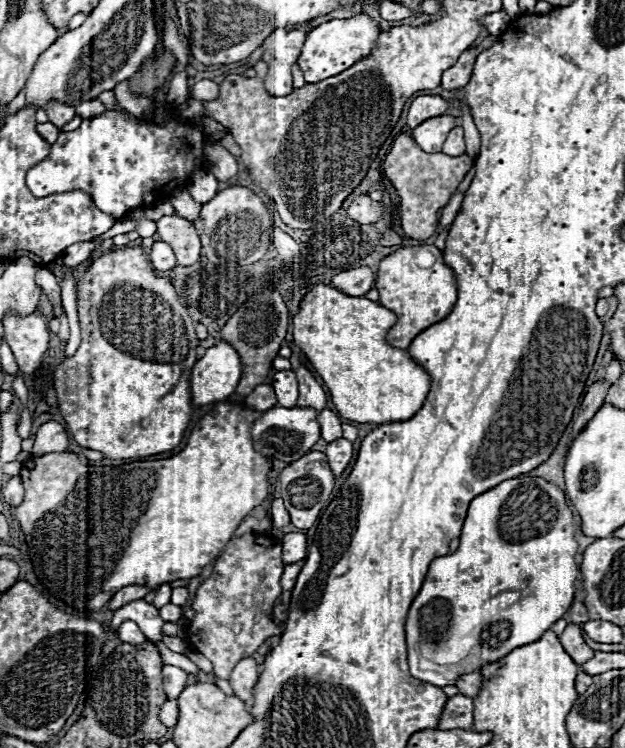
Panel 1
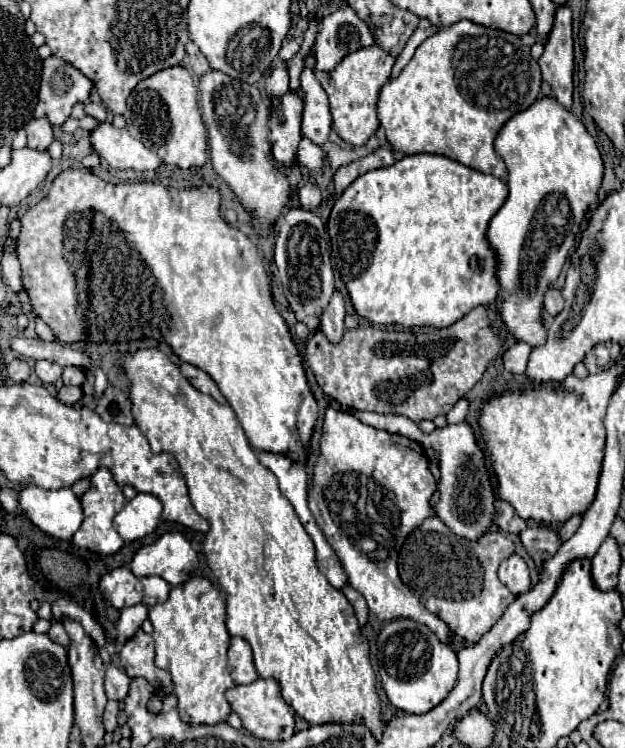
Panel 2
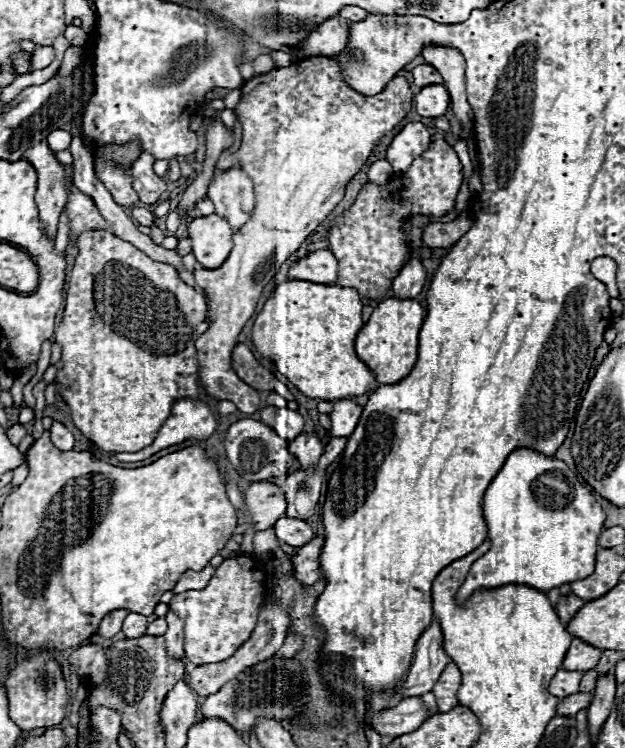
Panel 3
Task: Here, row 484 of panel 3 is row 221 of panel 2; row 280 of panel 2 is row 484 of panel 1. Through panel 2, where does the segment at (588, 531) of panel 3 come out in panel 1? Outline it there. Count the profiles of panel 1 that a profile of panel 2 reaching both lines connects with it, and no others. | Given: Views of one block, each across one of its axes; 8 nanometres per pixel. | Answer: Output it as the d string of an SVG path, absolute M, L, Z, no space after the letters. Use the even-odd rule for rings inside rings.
M518 476L500 482L492 490L476 496L470 502L468 516L464 520L464 528L460 534L460 546L456 552L438 556L432 560L426 580L414 598L408 618L406 618L406 644L408 644L408 664L410 674L422 682L434 686L452 686L458 676L438 676L434 670L418 670L416 658L426 658L434 662L438 668L446 666L456 668L456 674L478 672L482 666L492 664L514 648L526 646L542 638L550 626L564 616L564 612L572 606L574 586L578 576L578 566L574 562L576 554L574 540L574 516L566 502L564 492L542 478ZM506 624L508 638L500 644L494 642L494 636L484 636L488 626Z

